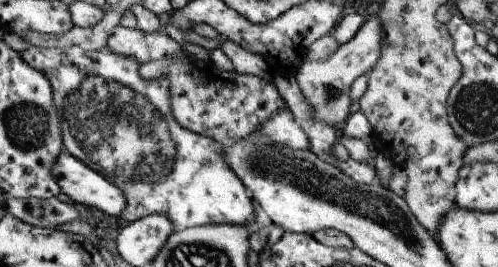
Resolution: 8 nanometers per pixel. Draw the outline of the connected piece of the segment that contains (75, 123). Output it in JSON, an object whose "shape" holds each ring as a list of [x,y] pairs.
{"shape":[[[28,45],[17,54],[28,67],[41,71],[50,84],[63,148],[124,194],[125,206],[117,216],[132,223],[153,213],[163,213],[177,231],[210,224],[238,224],[253,229],[252,199],[243,183],[225,164],[223,147],[212,138],[196,135],[177,124],[172,117],[169,85],[164,74],[158,79],[142,79],[137,62],[119,57],[105,46],[85,52],[75,45],[66,49]]]}

